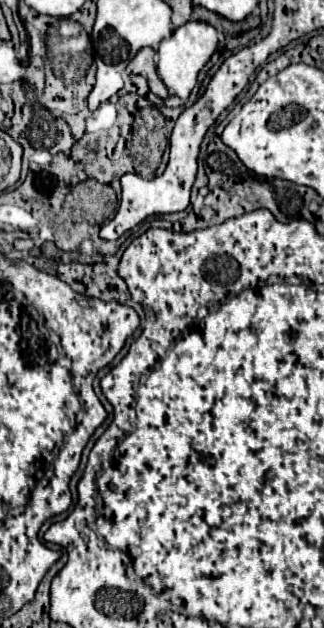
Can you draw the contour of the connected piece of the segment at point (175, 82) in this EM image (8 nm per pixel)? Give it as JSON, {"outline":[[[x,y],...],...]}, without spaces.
{"outline":[[[194,20],[182,24],[180,28],[176,28],[172,32],[170,38],[164,38],[160,42],[160,48],[158,48],[158,74],[160,74],[162,82],[168,86],[170,94],[174,94],[182,100],[188,100],[190,92],[196,86],[200,70],[210,60],[216,46],[218,46],[216,28],[210,26],[208,22],[194,22]]]}

